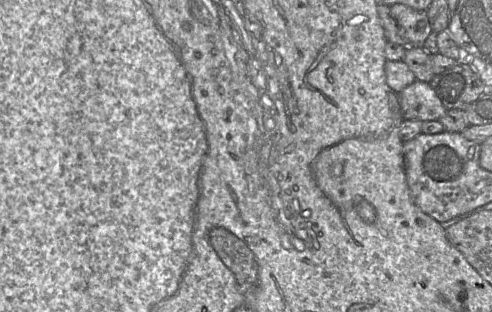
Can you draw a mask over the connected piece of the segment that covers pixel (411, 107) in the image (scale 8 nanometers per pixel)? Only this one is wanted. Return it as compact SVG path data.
M417 79L399 93L399 100L404 120L439 120L447 111L431 85Z

